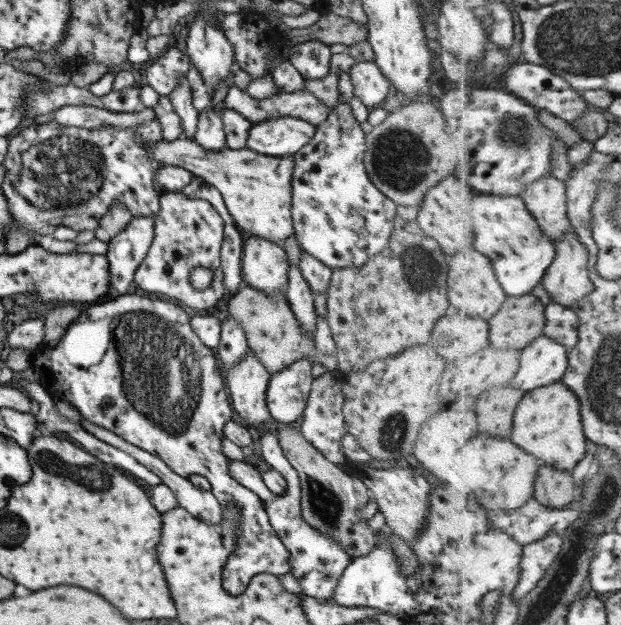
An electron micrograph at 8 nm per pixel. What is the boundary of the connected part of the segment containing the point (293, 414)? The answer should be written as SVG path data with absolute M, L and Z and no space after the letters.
M300 358L268 380L265 404L276 425L297 425L300 422L313 380L310 369L310 358Z

